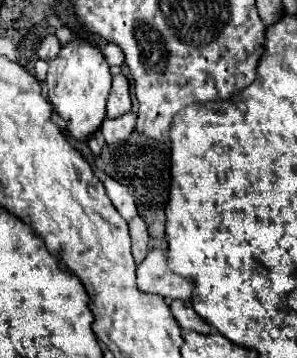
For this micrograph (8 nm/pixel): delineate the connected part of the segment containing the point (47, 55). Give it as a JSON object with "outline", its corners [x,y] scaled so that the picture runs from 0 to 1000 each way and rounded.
{"outline":[[[158,98],[158,103],[138,115],[125,154],[131,154],[131,165],[145,165],[145,170],[178,170],[178,165],[192,159],[199,137],[205,137],[199,109],[192,109],[185,98]]]}

